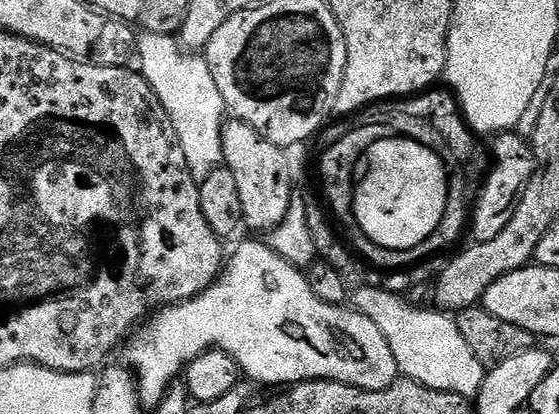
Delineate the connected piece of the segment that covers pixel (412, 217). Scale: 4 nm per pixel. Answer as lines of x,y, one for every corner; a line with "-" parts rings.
381,137
377,143
369,149
366,156
366,166
363,168
362,174
359,176
356,190
354,192
354,210
356,213
355,226
368,240
370,240
371,243
377,243
377,245
383,247
385,251
409,251
418,245
422,245
422,241
426,241
434,232
441,230
444,222
444,211
449,204
448,189
450,186
450,175
449,172
448,175
444,172
444,163
438,156
436,156
436,154
437,152
433,150
433,148
403,137

